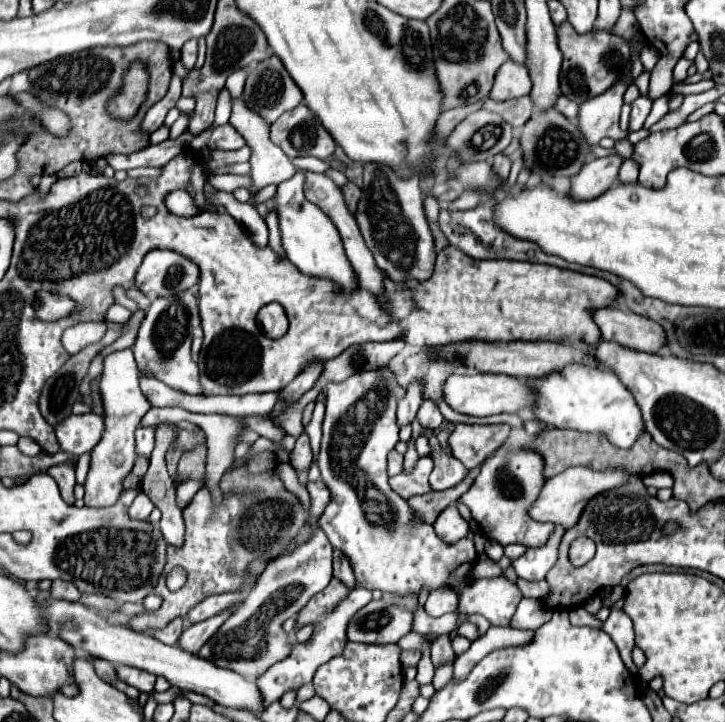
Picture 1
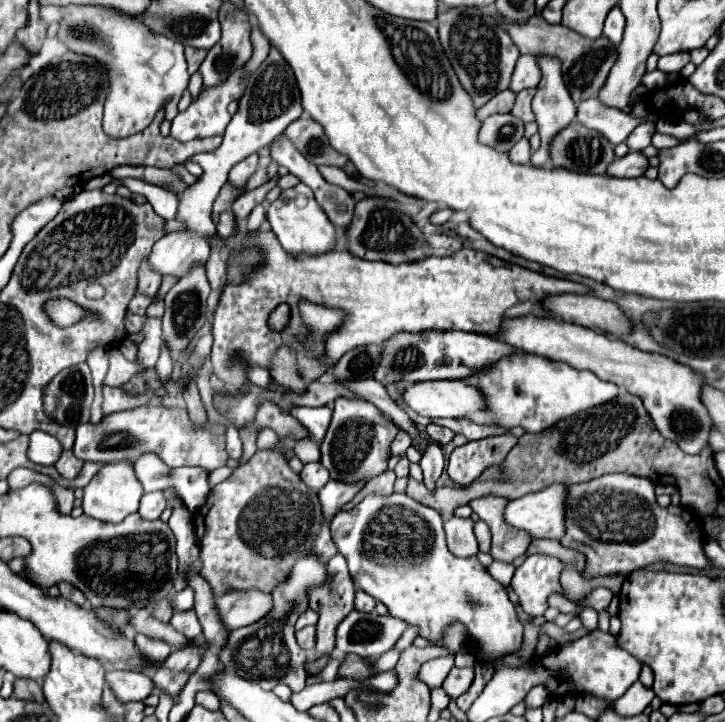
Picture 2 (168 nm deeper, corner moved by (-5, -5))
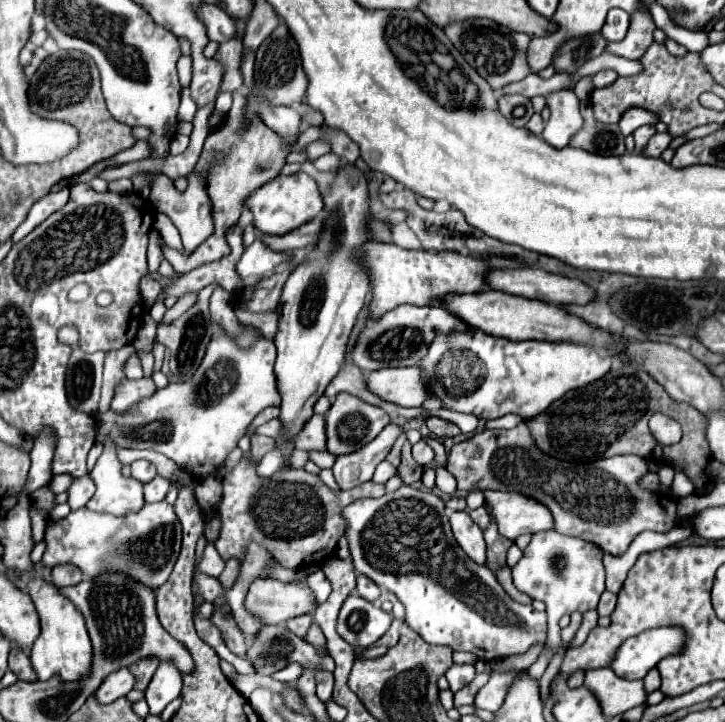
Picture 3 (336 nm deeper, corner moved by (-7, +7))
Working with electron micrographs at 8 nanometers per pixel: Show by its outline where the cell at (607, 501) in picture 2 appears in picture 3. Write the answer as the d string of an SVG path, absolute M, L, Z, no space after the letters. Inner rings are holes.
M521 422L513 430L483 430L469 440L463 440L455 444L449 452L447 470L455 476L459 490L509 490L509 492L521 492L529 494L531 498L541 500L555 518L555 530L565 536L583 538L587 542L597 544L601 550L609 554L623 554L631 540L643 532L669 532L677 524L677 500L671 500L669 496L659 496L657 492L651 492L641 486L641 478L649 474L649 466L641 456L613 456L613 458L599 458L595 462L563 462L551 456L545 456L535 444L533 438Z

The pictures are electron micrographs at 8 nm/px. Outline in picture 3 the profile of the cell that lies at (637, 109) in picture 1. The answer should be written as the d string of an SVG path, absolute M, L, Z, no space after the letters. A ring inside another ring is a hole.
M641 126L633 132L633 138L635 138L635 144L637 144L637 152L641 152L641 148L647 144L647 140L655 134L655 126Z

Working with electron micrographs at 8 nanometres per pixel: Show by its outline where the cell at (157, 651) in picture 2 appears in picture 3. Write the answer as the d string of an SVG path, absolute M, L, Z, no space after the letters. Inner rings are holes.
M145 656L145 658L141 658L141 660L137 660L135 664L129 666L129 670L137 676L137 684L135 684L137 690L147 688L147 684L149 684L151 676L155 674L157 666L159 666L159 658L155 658L155 656Z

